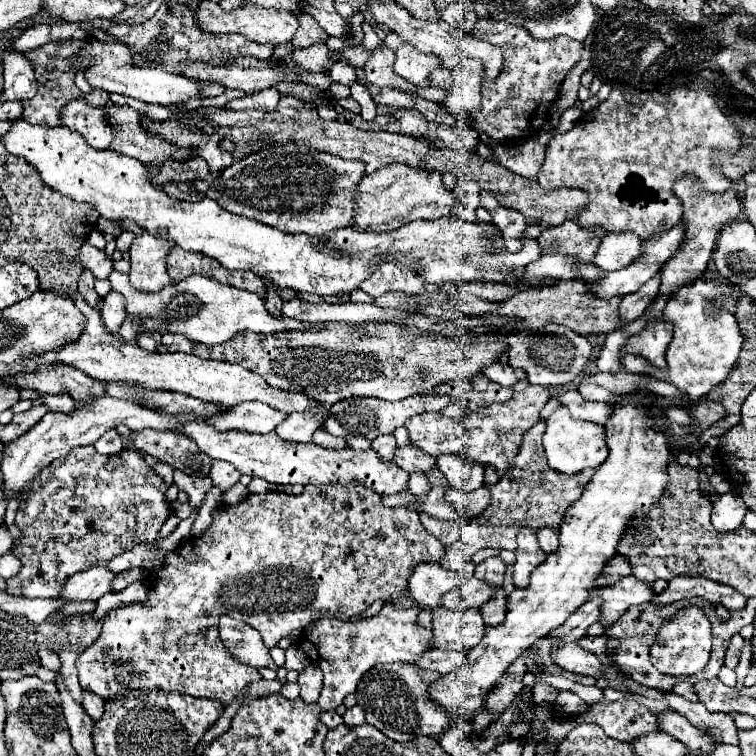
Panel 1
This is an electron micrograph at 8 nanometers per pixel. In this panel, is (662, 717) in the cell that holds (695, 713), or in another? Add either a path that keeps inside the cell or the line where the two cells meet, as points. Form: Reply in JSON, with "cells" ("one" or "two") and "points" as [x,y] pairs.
{"cells":"two","points":[[669,708],[684,716],[698,731],[701,730],[702,733],[708,734],[716,743]]}

